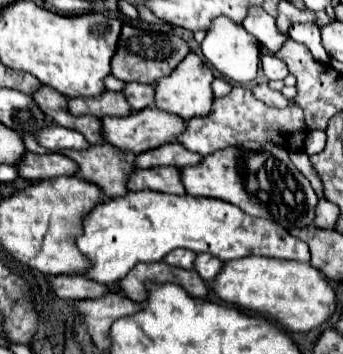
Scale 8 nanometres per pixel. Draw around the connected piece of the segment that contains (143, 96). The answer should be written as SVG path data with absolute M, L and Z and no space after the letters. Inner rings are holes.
M129 82L129 84L125 84L125 88L121 92L133 110L143 110L147 106L153 106L153 92L151 92L149 84Z

